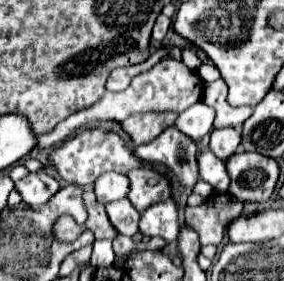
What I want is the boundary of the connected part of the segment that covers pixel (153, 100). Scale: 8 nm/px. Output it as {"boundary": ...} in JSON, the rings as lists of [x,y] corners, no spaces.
{"boundary":[[[163,59],[159,61],[153,69],[137,75],[131,85],[125,91],[117,91],[117,93],[105,93],[93,107],[83,109],[71,117],[67,117],[63,123],[59,123],[53,131],[37,135],[37,147],[39,149],[51,149],[55,147],[59,141],[71,137],[77,129],[85,127],[87,121],[97,121],[97,119],[115,119],[115,121],[123,121],[129,115],[135,113],[147,113],[147,111],[185,111],[187,107],[191,107],[193,103],[197,103],[201,99],[201,91],[203,91],[203,81],[197,73],[189,71],[185,63],[177,61],[177,59]]]}

